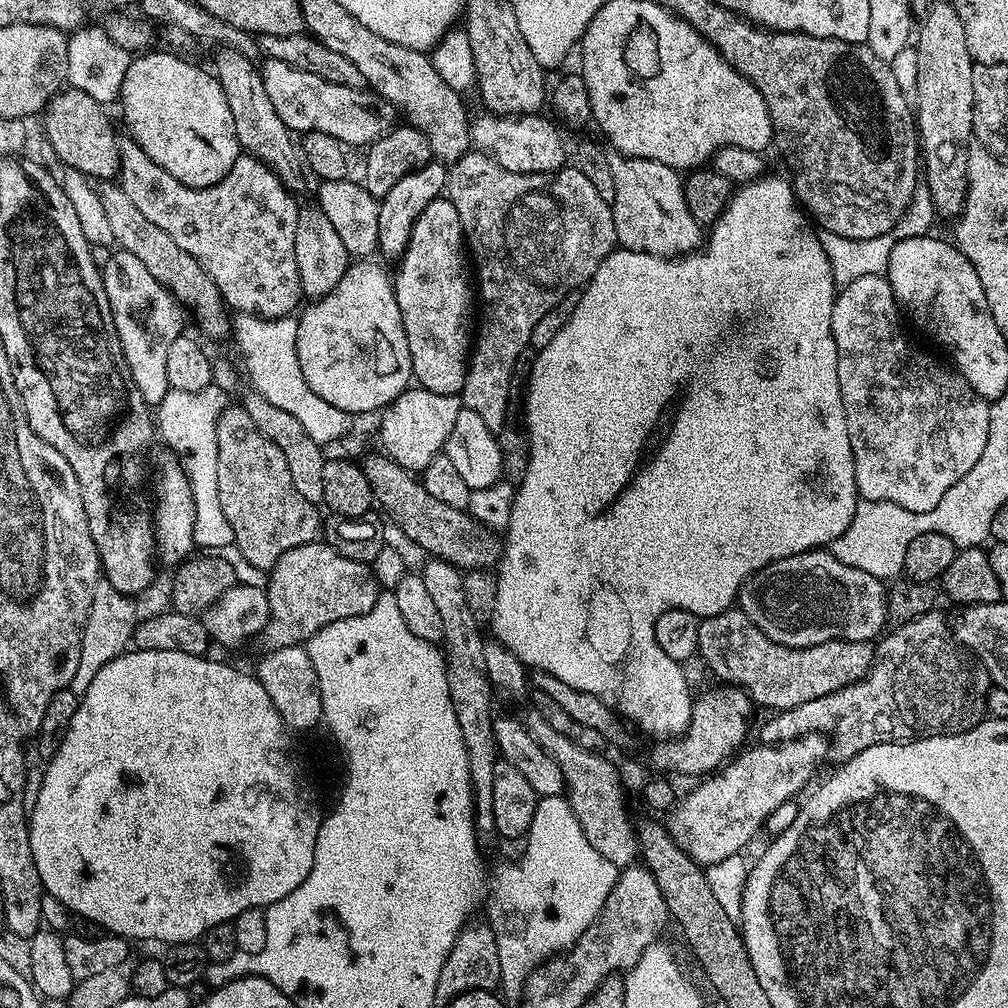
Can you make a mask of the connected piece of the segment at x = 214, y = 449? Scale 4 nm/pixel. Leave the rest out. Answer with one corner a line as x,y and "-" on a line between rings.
213,382
206,390
174,390
169,388
166,398
154,408
154,424
158,436
173,448
175,459
180,461
184,473
193,485
216,483
216,459
218,458
218,438
216,427
218,418
229,407
229,393

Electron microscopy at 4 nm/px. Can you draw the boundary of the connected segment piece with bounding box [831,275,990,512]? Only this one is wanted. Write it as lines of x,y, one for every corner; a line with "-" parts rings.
885,275
859,277
859,279
839,289
834,304
834,314
831,315
831,329
834,330
834,346
838,346
838,386
842,390
842,406
846,410
846,430
850,434
850,446
854,454
854,478
856,479
857,493
866,500
894,502
911,512
925,512
926,510
934,510
934,506
938,506
938,502
942,502
942,497
946,494
946,490
950,490
950,486
954,486
954,482
958,482
958,478
966,478
966,474
970,474
974,462
978,462
978,457
982,455
982,450
986,446
986,438
990,430
989,401
983,400
970,386
970,382
966,382
966,378
962,378
962,374
956,371
955,367
950,366
950,374
938,374
938,380
942,380
942,384
944,384
944,388
940,392
940,396
944,396
942,402
926,404
926,406
922,406
922,408
918,408
914,412
910,410
910,414
892,414
890,412
890,398
888,398
890,394
884,394
884,388
880,388
880,386
868,386
868,368
870,368
868,366
868,350
872,350
870,346
874,344
874,340
878,340
880,336
888,334
884,330
896,328
901,323
900,307
896,303
894,290
891,290

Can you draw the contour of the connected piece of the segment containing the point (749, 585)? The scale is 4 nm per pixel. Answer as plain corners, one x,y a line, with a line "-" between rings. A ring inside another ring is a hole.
813,550
758,570
741,586
738,607
775,644
805,648
831,640
875,641
886,628
888,595
885,581
874,574
838,562
831,551

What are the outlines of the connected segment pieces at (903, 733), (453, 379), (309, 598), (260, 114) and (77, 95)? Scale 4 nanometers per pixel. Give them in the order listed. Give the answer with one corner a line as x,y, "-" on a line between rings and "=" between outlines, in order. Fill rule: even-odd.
933,610
900,627
893,627
875,645
872,668
858,682
834,694
814,698
814,702
802,702
802,706
769,715
772,717
760,728
759,743
764,746
779,746
796,740
799,736
819,732
830,737
831,755
843,762
875,744
894,744
921,740
924,736
953,736
959,732
968,732
985,719
989,691
987,672
979,663
965,655
954,639
949,621
948,624
944,621
940,610
=
447,198
435,200
430,202
430,206
426,206
423,214
414,222
410,242
403,254
398,257
397,264
400,265
397,266
396,272
394,268
396,301
398,310
402,314
402,326
406,330
406,342
410,346
412,375
419,387
430,390
434,394
460,396
463,393
470,349
474,344
473,333
464,332
464,320
471,318
472,304
474,308
473,281
464,280
464,275
467,272
469,275
470,272
469,265
466,263
465,244
458,210
454,210
454,206
=
323,542
286,550
267,576
268,624
263,630
262,640
268,643
269,649
295,648
330,622
365,616
382,591
369,565
346,558
=
220,46
215,51
217,52
214,75
226,94
230,114
234,114
234,130
241,149
247,155
255,156
263,164
267,164
289,192
299,193
299,188
304,184
304,174
306,175
302,167
302,156
297,145
292,145
293,133
289,132
282,118
278,118
274,102
270,102
270,94
266,94
266,86
260,77
260,68
253,61
243,57
238,50
=
71,86
65,87
48,101
43,113
44,132
58,159
89,178
112,178
120,170
120,140
108,121
105,105
94,102
90,94

